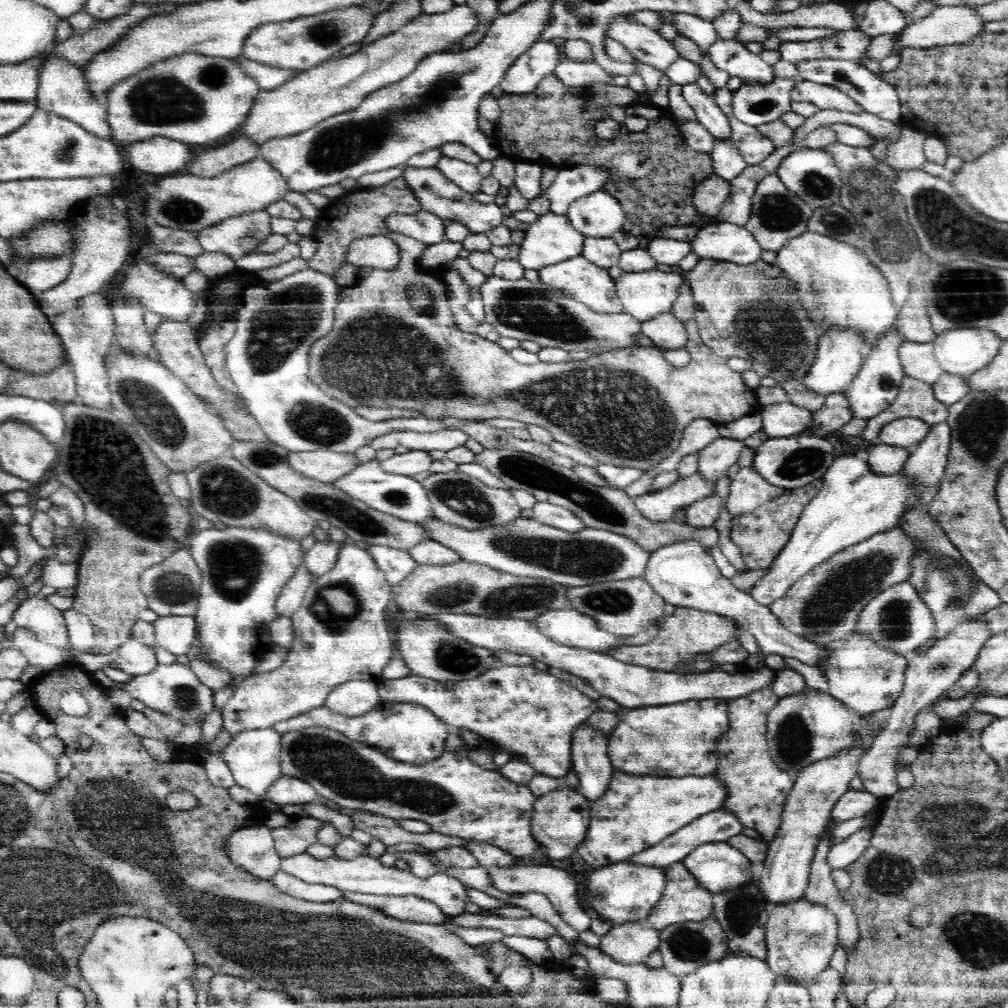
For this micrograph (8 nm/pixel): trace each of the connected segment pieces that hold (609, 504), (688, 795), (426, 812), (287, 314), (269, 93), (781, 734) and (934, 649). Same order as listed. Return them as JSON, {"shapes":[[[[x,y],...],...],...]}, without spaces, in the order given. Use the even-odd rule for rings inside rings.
{"shapes":[[[[482,449],[475,456],[475,462],[487,468],[496,478],[505,482],[504,488],[520,488],[533,494],[537,501],[549,502],[571,510],[584,521],[586,527],[608,529],[610,532],[632,537],[650,554],[665,544],[694,539],[710,552],[718,542],[716,527],[696,528],[686,523],[672,521],[654,522],[644,517],[623,489],[616,489],[587,483],[571,467],[550,462],[540,456],[516,450]]],[[[615,769],[612,775],[606,795],[600,800],[590,801],[588,832],[575,850],[575,854],[590,866],[626,861],[630,856],[662,842],[703,814],[722,809],[727,799],[727,789],[715,772],[708,776],[658,778],[633,776]]],[[[307,727],[298,731],[281,734],[280,750],[281,771],[283,774],[298,778],[308,783],[308,785],[315,790],[317,799],[324,797],[343,808],[370,811],[393,819],[421,820],[422,822],[429,824],[434,832],[439,832],[448,836],[457,836],[461,839],[471,838],[478,842],[491,844],[505,850],[508,854],[511,854],[515,858],[532,856],[532,854],[536,854],[536,852],[540,850],[540,843],[538,843],[538,841],[536,841],[536,837],[532,835],[532,827],[530,827],[532,814],[534,812],[534,802],[537,797],[532,795],[532,792],[527,788],[527,786],[519,786],[518,784],[512,783],[510,780],[507,780],[503,774],[500,774],[498,770],[491,771],[480,767],[480,765],[477,765],[468,759],[465,752],[446,751],[427,763],[417,765],[408,764],[394,760],[392,757],[388,757],[384,755],[384,753],[380,753],[380,751],[374,747],[369,747],[361,742],[349,739],[347,736],[344,736],[344,734],[325,727]]],[[[306,268],[280,280],[258,280],[242,290],[241,306],[237,312],[236,330],[226,344],[226,368],[243,396],[249,413],[257,420],[266,436],[272,442],[291,452],[311,452],[328,450],[340,454],[356,453],[360,448],[371,445],[372,440],[388,434],[392,430],[412,432],[440,432],[448,430],[442,420],[426,418],[424,415],[401,416],[382,422],[372,422],[362,418],[355,408],[342,404],[339,400],[322,392],[308,378],[308,353],[316,340],[332,330],[338,304],[340,286],[331,276]]],[[[465,3],[463,5],[455,4],[454,8],[451,8],[448,12],[442,12],[442,14],[422,13],[410,20],[408,24],[404,24],[400,30],[396,30],[396,32],[384,36],[384,38],[378,38],[376,42],[361,47],[354,54],[348,56],[342,54],[316,68],[294,75],[279,87],[272,90],[261,90],[255,98],[248,118],[242,124],[243,134],[250,141],[259,145],[265,140],[298,134],[312,128],[321,120],[358,108],[362,100],[372,92],[376,92],[376,90],[408,76],[419,65],[424,56],[433,52],[448,51],[452,44],[461,42],[464,36],[470,34],[479,23],[474,11]]],[[[806,688],[794,696],[779,698],[776,707],[768,714],[765,734],[768,751],[776,767],[790,773],[795,782],[804,767],[837,755],[847,747],[859,722],[859,713],[852,708],[847,708],[830,694]]],[[[980,614],[976,620],[964,620],[956,628],[950,630],[944,639],[930,644],[928,651],[918,655],[910,654],[908,656],[908,667],[905,673],[905,684],[901,696],[896,703],[890,707],[878,712],[877,716],[885,720],[883,730],[874,738],[872,746],[866,749],[860,764],[858,764],[858,774],[864,782],[865,790],[881,800],[892,797],[900,786],[897,782],[897,772],[894,760],[896,755],[905,747],[916,745],[911,744],[911,734],[914,731],[915,715],[926,708],[932,706],[932,702],[937,702],[940,696],[962,678],[964,672],[972,669],[980,650],[988,642],[990,631],[987,624],[983,621],[983,614]]]]}

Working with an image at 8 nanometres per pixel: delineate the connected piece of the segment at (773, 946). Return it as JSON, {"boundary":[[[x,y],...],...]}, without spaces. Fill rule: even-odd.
{"boundary":[[[805,898],[777,904],[768,915],[765,927],[767,957],[770,969],[779,977],[788,977],[808,988],[813,980],[830,965],[839,944],[838,922],[835,914],[820,903]]]}

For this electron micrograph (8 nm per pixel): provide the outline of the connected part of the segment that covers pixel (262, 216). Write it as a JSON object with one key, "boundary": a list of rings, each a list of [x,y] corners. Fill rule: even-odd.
{"boundary":[[[262,210],[220,221],[213,227],[204,228],[197,236],[204,252],[222,253],[238,260],[242,256],[257,253],[258,246],[266,243],[273,234],[270,222],[270,214]]]}

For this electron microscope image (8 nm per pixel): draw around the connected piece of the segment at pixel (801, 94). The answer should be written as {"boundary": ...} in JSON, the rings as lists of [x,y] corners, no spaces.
{"boundary":[[[798,80],[794,85],[790,98],[796,102],[811,102],[819,110],[834,109],[856,114],[865,111],[863,106],[860,106],[840,89],[832,85],[807,80]]]}

